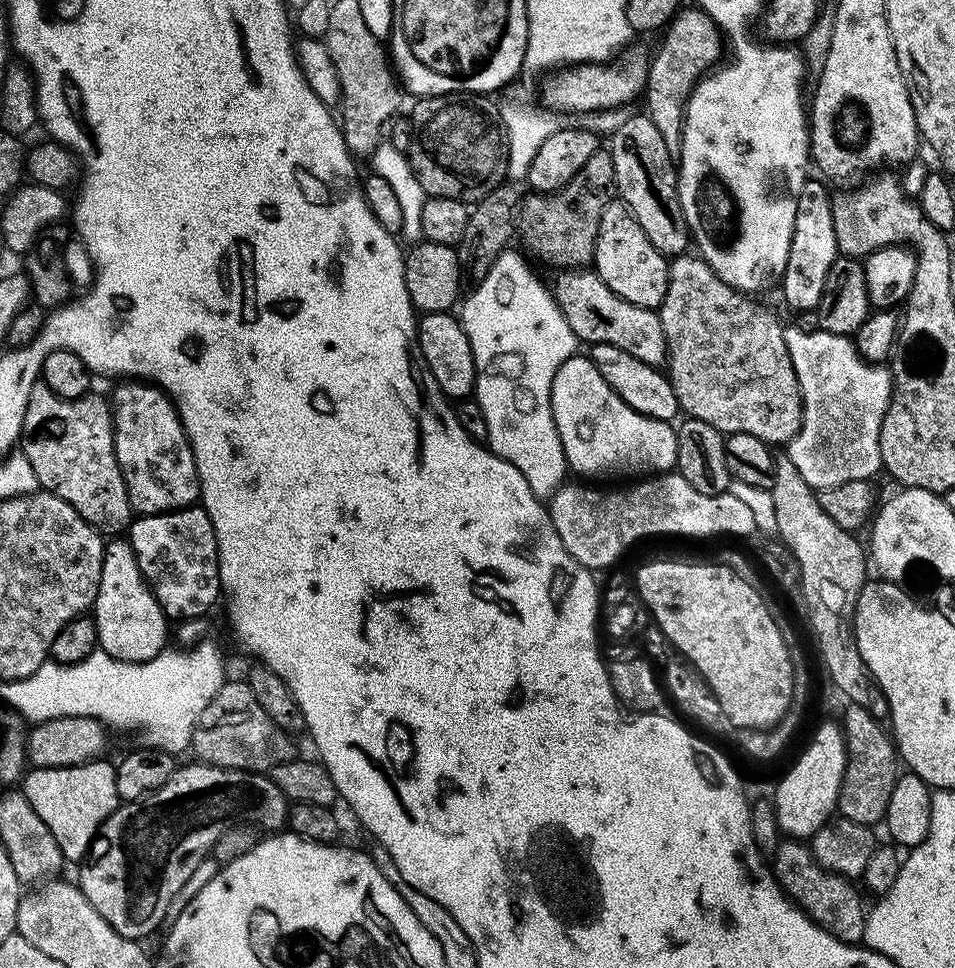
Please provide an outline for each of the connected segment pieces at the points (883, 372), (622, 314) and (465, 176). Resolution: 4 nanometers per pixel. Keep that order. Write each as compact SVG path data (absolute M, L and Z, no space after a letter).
M797 326L785 327L784 337L786 338L786 350L790 350L790 362L794 362L794 374L798 374L798 386L800 393L804 399L804 413L802 414L802 426L798 430L798 434L786 445L786 454L790 458L790 462L794 462L794 466L798 466L798 474L802 474L802 478L806 478L806 482L813 490L821 488L833 488L834 486L842 486L844 482L858 482L859 480L871 481L872 475L877 471L881 471L880 463L880 435L882 434L882 422L886 410L892 401L892 369L880 362L869 362L861 356L859 350L856 349L855 339L847 336L839 336L833 332L817 330L815 332L803 332Z
M560 270L555 273L556 281L551 281L550 291L556 297L556 304L562 310L570 330L575 334L577 341L586 342L585 345L609 344L618 346L618 350L626 350L626 354L634 354L638 362L646 362L653 366L660 366L667 361L668 347L666 334L662 330L659 311L643 308L634 302L626 302L594 270Z
M451 92L449 96L426 96L417 99L415 103L416 109L410 113L415 136L406 155L425 197L441 196L475 202L486 198L490 190L505 183L508 158L507 130L504 128L500 105L495 99L474 92Z

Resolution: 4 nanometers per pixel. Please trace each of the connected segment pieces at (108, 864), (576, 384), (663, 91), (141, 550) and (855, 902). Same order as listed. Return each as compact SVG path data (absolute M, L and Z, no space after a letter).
M203 762L191 763L185 768L184 765L177 767L175 774L158 791L142 800L121 803L100 827L100 835L89 848L86 862L79 865L78 887L82 894L122 938L143 941L143 936L150 935L164 919L169 919L176 895L191 882L200 863L209 859L212 847L228 828L251 822L261 829L268 828L264 830L280 830L289 823L290 801L274 786L271 775L239 772Z
M574 354L554 374L551 410L569 469L575 473L630 475L630 478L668 474L676 468L675 427L665 420L638 414L626 405L598 374L587 355Z
M695 6L681 7L659 37L660 49L648 62L648 82L642 100L648 103L646 114L658 126L662 138L669 142L680 139L684 106L696 83L709 70L717 67L722 33L703 10Z
M202 506L180 508L177 512L156 512L153 516L137 515L127 530L128 545L138 558L138 570L142 570L144 581L152 588L156 600L165 616L173 621L198 620L207 617L208 611L222 596L220 586L220 567L218 566L218 542L210 514Z
M800 838L781 839L776 855L771 857L770 867L776 881L780 883L784 893L811 918L821 924L827 932L834 934L847 944L859 945L864 939L864 922L866 919L866 903L860 897L861 889L855 888L853 881L837 872L826 870L812 853L811 847Z

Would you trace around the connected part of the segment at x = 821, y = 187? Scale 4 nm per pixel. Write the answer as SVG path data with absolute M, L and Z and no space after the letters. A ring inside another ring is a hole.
M815 178L805 180L802 194L798 194L798 214L794 218L790 258L782 277L784 300L790 307L796 308L795 310L812 310L819 305L826 286L826 278L830 274L830 266L838 255L832 213L834 196L833 193L828 193L829 185L823 179L820 180Z

